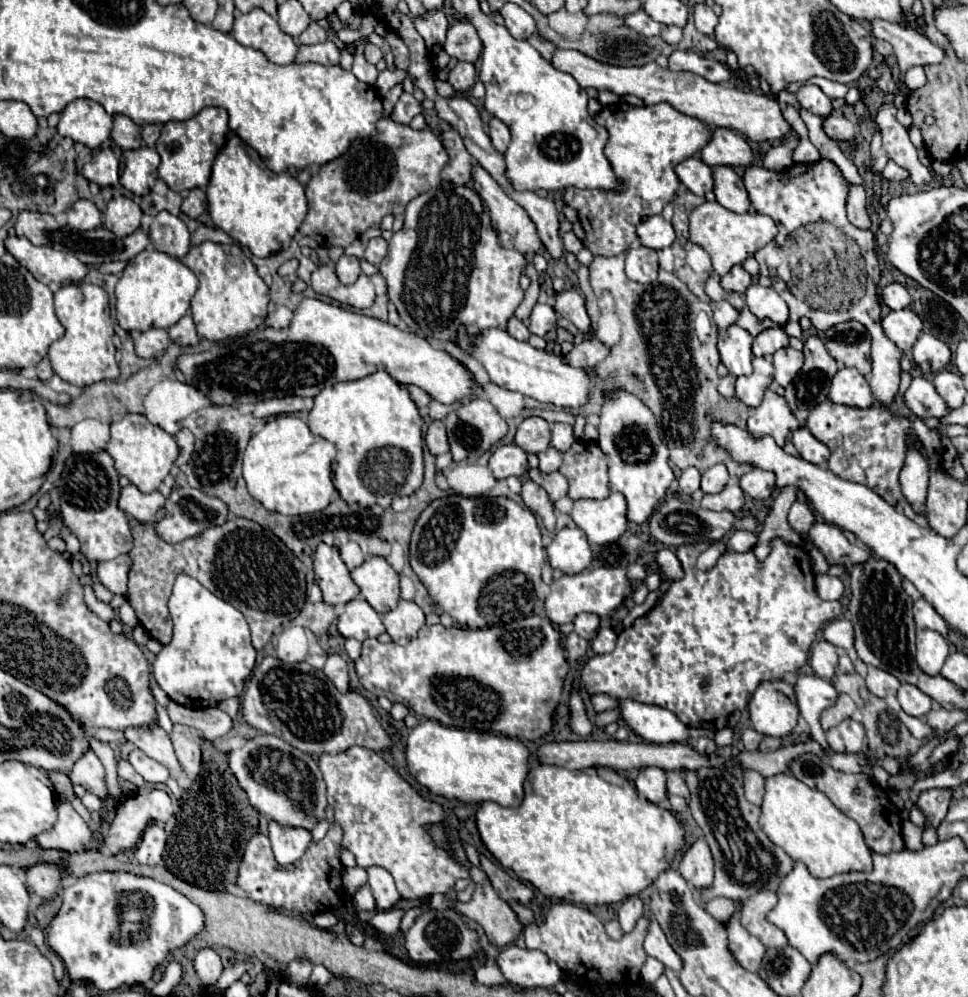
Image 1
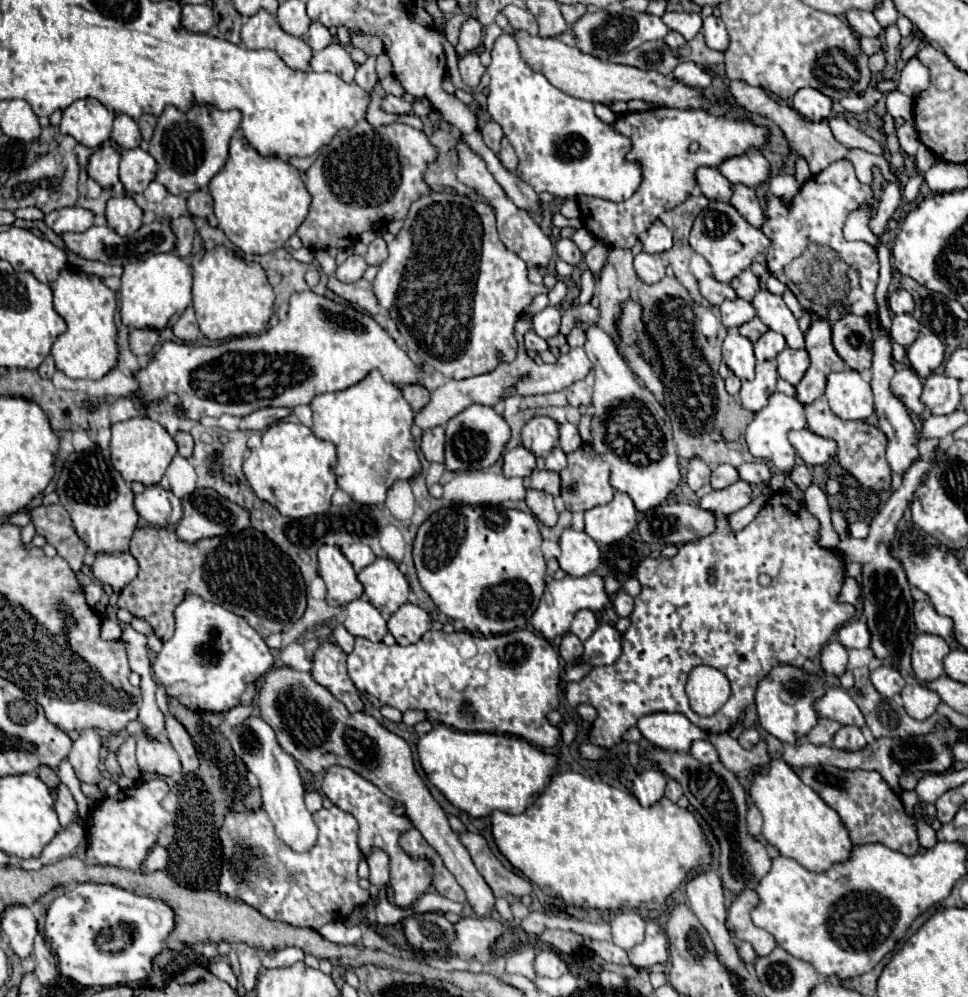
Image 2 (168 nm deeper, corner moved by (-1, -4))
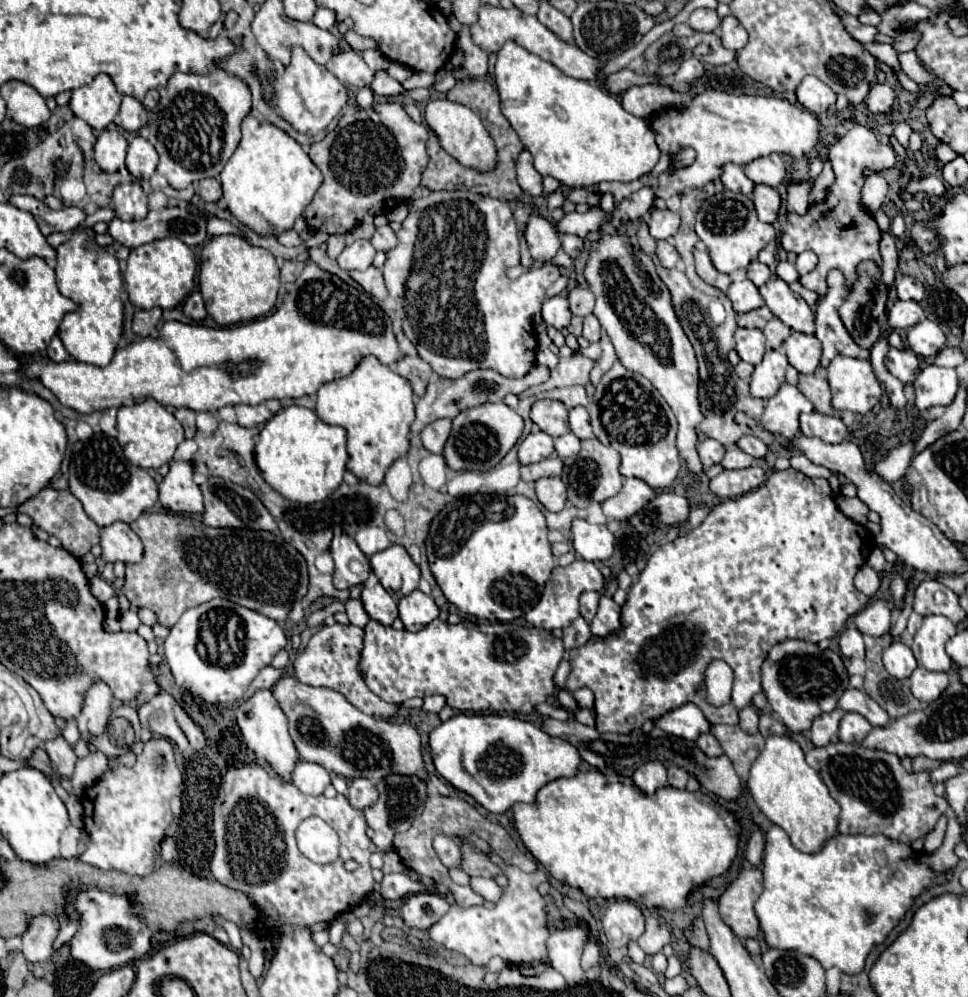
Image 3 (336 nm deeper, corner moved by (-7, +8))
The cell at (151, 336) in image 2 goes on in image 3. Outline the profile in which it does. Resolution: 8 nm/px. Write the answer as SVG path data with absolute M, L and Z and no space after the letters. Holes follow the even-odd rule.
M153 308L153 310L137 310L133 316L133 332L137 336L149 336L153 332L153 328L157 326L157 322L161 320L161 310Z

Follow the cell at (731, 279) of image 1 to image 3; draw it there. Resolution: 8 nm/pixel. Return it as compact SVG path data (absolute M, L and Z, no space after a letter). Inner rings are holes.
M753 260L753 262L749 264L749 268L747 268L747 278L749 278L755 286L763 286L771 276L773 276L771 270L769 270L765 264L757 262L757 260Z

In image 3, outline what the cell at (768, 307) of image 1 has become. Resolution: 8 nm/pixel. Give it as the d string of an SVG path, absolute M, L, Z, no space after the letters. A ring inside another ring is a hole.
M771 278L767 284L759 288L765 304L769 310L781 318L789 328L803 332L803 334L815 334L815 314L809 308L809 304L795 294L787 282L781 278Z

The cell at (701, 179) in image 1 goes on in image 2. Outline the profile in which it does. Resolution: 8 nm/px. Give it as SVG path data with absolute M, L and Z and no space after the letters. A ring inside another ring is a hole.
M701 166L701 168L697 168L695 178L697 178L697 186L703 196L707 196L709 200L729 202L731 182L725 180L725 176L721 176L721 172L717 172L717 168Z

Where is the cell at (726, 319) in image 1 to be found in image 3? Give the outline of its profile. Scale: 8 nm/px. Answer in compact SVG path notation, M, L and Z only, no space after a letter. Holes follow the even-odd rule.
M747 278L741 280L741 282L733 282L727 290L727 296L733 302L733 310L739 312L739 314L761 308L765 304L759 290L757 290L757 286Z

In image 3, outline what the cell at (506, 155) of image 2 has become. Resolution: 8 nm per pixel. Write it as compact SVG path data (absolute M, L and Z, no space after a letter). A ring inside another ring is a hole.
M527 150L521 152L519 160L517 160L517 182L523 188L523 192L531 194L531 196L541 196L541 180L543 176L533 168L533 160L531 154Z

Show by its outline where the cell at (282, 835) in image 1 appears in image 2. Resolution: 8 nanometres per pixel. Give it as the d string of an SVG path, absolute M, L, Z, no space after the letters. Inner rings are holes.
M249 716L243 724L227 732L227 740L231 742L235 754L259 778L263 808L269 814L279 840L287 844L293 852L307 852L317 840L317 824L313 822L313 816L305 806L305 800L303 800L305 790L303 790L303 782L295 766L295 760L281 750L271 726L265 724L259 716Z

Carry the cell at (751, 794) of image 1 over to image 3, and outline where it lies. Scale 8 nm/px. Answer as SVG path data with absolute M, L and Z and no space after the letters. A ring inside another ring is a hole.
M753 832L753 836L751 836L751 840L749 840L749 844L747 844L747 854L745 854L745 858L747 858L747 862L751 864L751 866L759 866L761 864L761 856L763 856L763 836L761 836L761 832Z

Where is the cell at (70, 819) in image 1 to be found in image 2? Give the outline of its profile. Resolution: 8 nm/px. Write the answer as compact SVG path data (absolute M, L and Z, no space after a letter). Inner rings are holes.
M59 784L57 796L59 796L59 798L57 798L57 802L55 802L55 810L57 810L59 822L61 822L63 830L65 830L69 824L75 822L75 818L77 818L77 806L75 806L75 800L73 800L73 796L71 796L71 792L67 790L65 784Z

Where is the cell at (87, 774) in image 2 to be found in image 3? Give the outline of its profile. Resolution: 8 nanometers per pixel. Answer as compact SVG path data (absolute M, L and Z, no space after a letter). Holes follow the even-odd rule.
M97 680L89 686L89 690L83 696L83 708L77 718L79 732L83 738L89 736L99 736L105 732L109 716L111 716L111 702L113 702L113 692L111 688Z

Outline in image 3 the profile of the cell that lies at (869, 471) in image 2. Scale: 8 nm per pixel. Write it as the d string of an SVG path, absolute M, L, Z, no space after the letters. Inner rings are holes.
M819 370L815 374L799 374L797 388L813 402L817 412L835 414L835 410L831 406L831 388L829 388L825 370Z

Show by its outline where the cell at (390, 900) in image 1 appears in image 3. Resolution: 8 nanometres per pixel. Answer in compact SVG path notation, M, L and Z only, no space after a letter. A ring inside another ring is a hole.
M389 774L389 776L385 776L383 780L377 782L377 792L379 792L379 800L375 804L367 806L363 812L365 812L367 824L375 830L375 836L371 838L373 844L379 850L387 852L387 850L393 850L391 840L395 836L395 830L391 826L391 816L397 816L399 820L403 818L403 822L407 822L407 816L411 816L411 820L415 820L415 814L423 812L423 806L425 806L425 800L427 800L427 782L421 780L421 778L417 778L417 776Z

